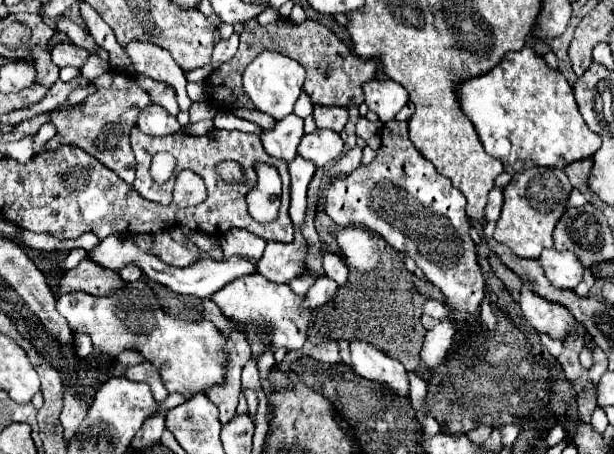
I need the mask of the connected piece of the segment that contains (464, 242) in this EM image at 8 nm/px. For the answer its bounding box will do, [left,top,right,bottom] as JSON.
[325,121,483,323]

